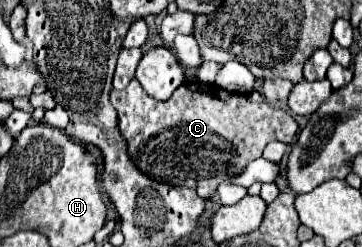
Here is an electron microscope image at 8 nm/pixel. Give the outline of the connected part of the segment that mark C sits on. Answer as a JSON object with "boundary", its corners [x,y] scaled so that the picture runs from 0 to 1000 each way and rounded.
{"boundary":[[[378,324],[345,364],[307,372],[307,421],[329,462],[329,526],[351,567],[367,664],[412,721],[472,753],[539,761],[577,810],[610,737],[638,737],[688,656],[721,632],[749,567],[815,567],[820,494],[771,429],[727,405],[721,372],[655,381],[594,340],[506,340],[456,413],[417,397]]]}

